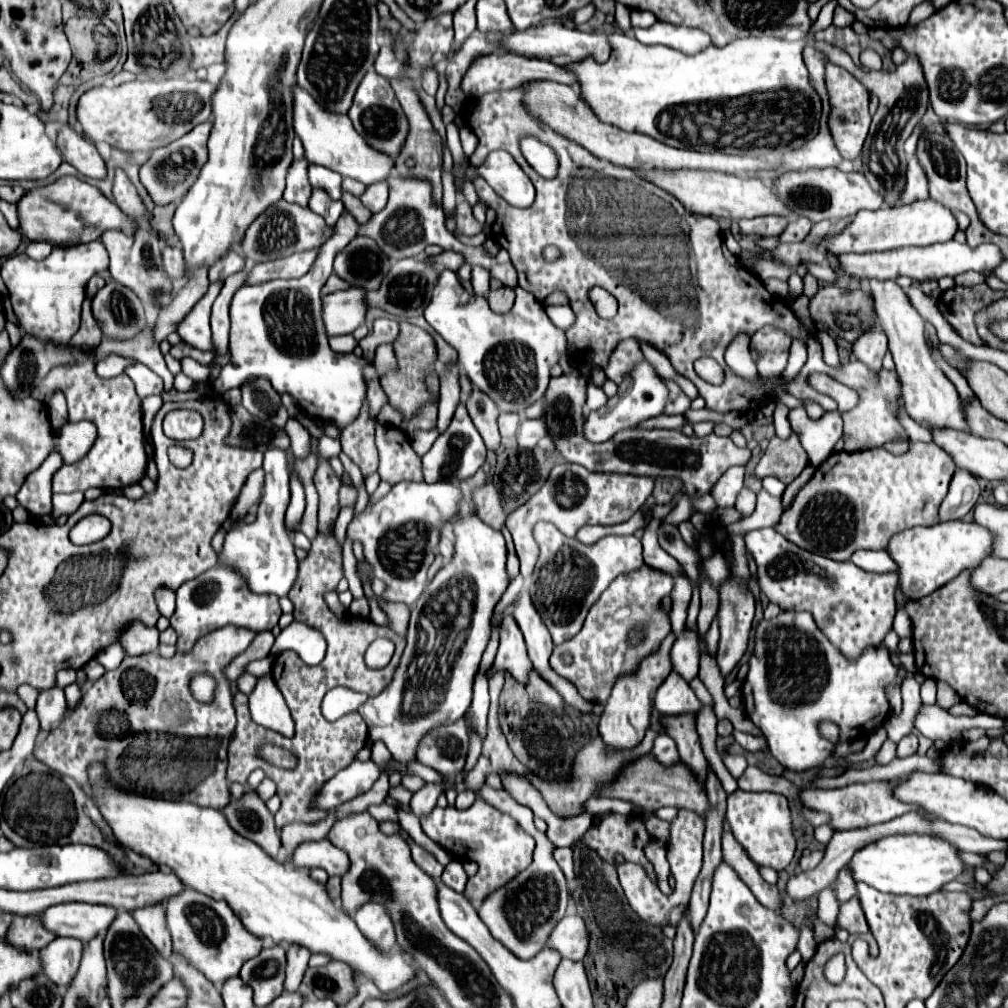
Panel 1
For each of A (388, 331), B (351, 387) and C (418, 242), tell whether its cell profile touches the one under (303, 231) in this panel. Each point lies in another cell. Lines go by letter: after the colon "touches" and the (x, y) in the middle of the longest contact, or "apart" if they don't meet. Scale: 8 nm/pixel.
A: apart
B: touches (326, 239)
C: apart

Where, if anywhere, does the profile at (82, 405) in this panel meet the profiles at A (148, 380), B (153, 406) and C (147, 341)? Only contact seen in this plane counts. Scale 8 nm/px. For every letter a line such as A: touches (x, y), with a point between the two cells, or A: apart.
A: touches (134, 388)
B: touches (141, 418)
C: touches (96, 349)

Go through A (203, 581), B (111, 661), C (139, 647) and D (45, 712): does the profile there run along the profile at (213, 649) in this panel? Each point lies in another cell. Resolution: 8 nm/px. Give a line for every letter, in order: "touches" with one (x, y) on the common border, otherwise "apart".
A: touches (213, 630)
B: touches (117, 666)
C: touches (142, 654)
D: touches (57, 724)

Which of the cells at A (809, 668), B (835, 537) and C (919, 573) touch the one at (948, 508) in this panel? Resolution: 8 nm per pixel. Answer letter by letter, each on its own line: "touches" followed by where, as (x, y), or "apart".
A: apart
B: touches (946, 495)
C: touches (953, 520)

